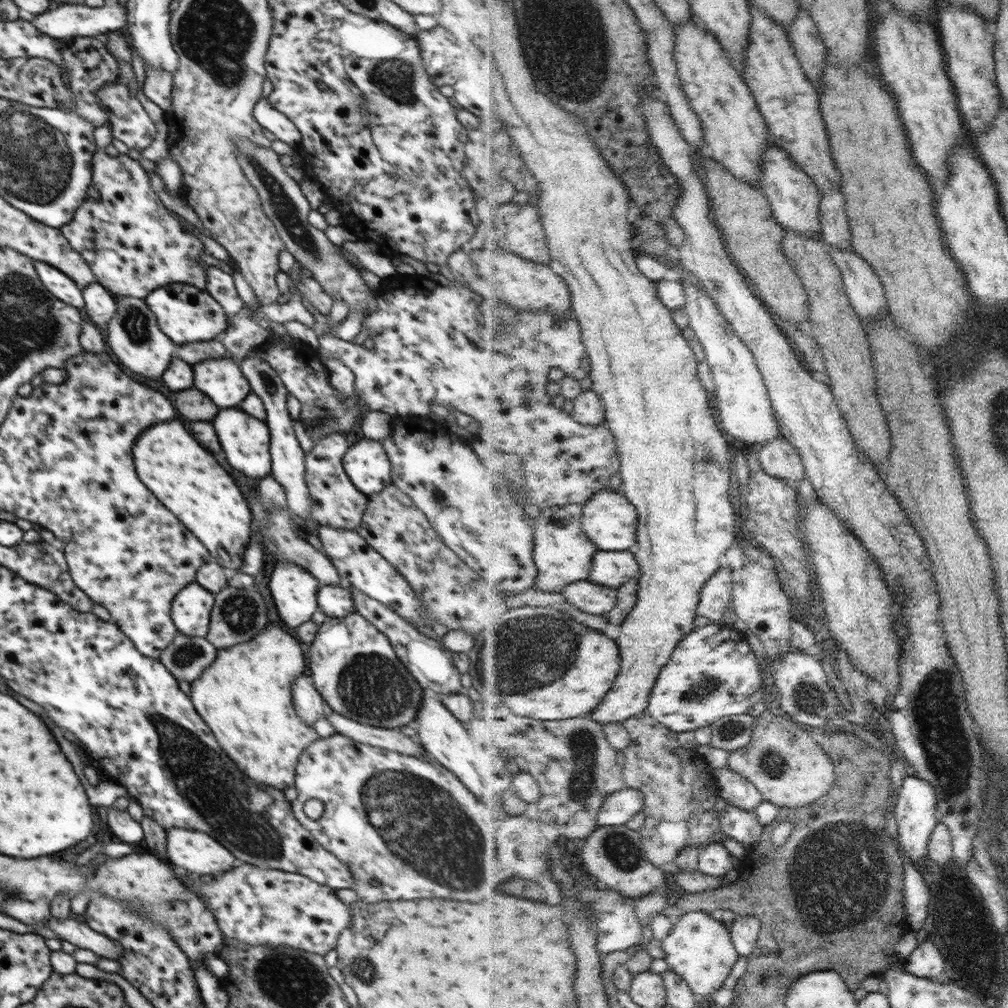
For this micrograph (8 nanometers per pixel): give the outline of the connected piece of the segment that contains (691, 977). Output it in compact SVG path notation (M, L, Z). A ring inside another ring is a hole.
M684 911L679 916L679 921L675 924L672 934L663 941L662 947L665 951L666 961L668 966L673 968L676 973L682 975L694 989L696 994L704 996L704 1006L712 1004L713 996L716 996L724 982L730 978L734 966L738 964L741 954L738 952L737 946L733 939L733 932L730 926L718 917L718 914L712 912L702 911Z

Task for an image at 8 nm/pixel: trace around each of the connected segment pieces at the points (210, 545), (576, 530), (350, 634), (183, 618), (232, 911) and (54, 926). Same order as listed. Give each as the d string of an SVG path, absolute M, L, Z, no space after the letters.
M162 422L150 426L136 442L132 450L138 478L148 486L148 490L158 498L184 526L208 549L210 556L220 566L233 573L243 564L244 551L248 548L253 533L253 514L234 478L214 460L214 456L204 450L194 436L180 422Z
M579 503L553 506L537 512L535 559L539 566L539 580L535 595L564 593L567 586L573 582L591 578L595 568L595 556L599 549L584 528L584 513L585 505Z
M353 612L342 618L327 618L307 648L307 666L308 678L322 696L327 710L342 714L349 720L395 729L414 722L418 715L424 689L396 656L388 637L376 630L360 613Z
M198 583L186 585L171 602L171 617L182 634L205 637L209 631L215 594Z
M242 864L214 882L198 882L191 876L183 876L183 882L206 902L223 935L245 944L266 944L275 948L280 945L289 946L324 956L337 947L340 933L351 923L348 904L336 897L336 889L301 874Z
M50 915L45 922L45 926L58 934L59 938L68 940L77 948L91 950L100 957L110 960L120 960L123 955L123 948L119 942L92 930L86 923L81 923L76 919L57 919Z

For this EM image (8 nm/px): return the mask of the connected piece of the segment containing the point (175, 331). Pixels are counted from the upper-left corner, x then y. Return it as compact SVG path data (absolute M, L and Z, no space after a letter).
M168 283L152 290L144 300L155 314L161 332L176 345L215 340L229 327L228 314L223 306L208 291L197 289L188 283Z

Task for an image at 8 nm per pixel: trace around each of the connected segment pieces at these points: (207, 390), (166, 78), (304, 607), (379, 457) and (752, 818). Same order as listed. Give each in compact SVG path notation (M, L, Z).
M211 358L194 368L194 386L218 408L236 408L250 393L249 382L232 358Z
M145 66L145 71L144 94L154 104L158 104L169 117L173 112L171 95L174 88L173 73L160 70L159 68L152 68L151 66Z
M280 561L270 576L269 590L279 618L290 628L298 628L319 610L317 592L320 582L304 567Z
M353 439L343 456L343 467L362 494L376 494L392 484L391 462L381 441Z
M728 803L727 811L721 814L720 826L725 837L736 838L748 848L760 843L766 830L757 812L744 810L731 803Z

